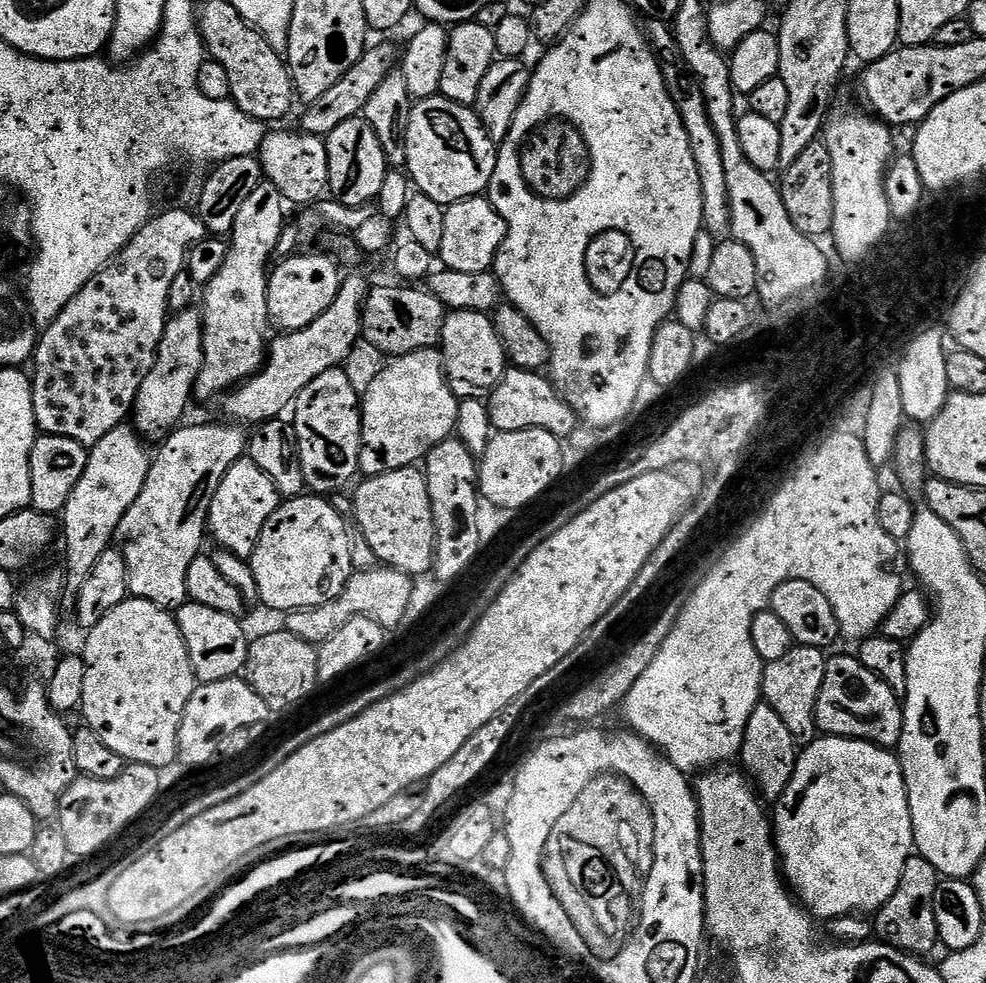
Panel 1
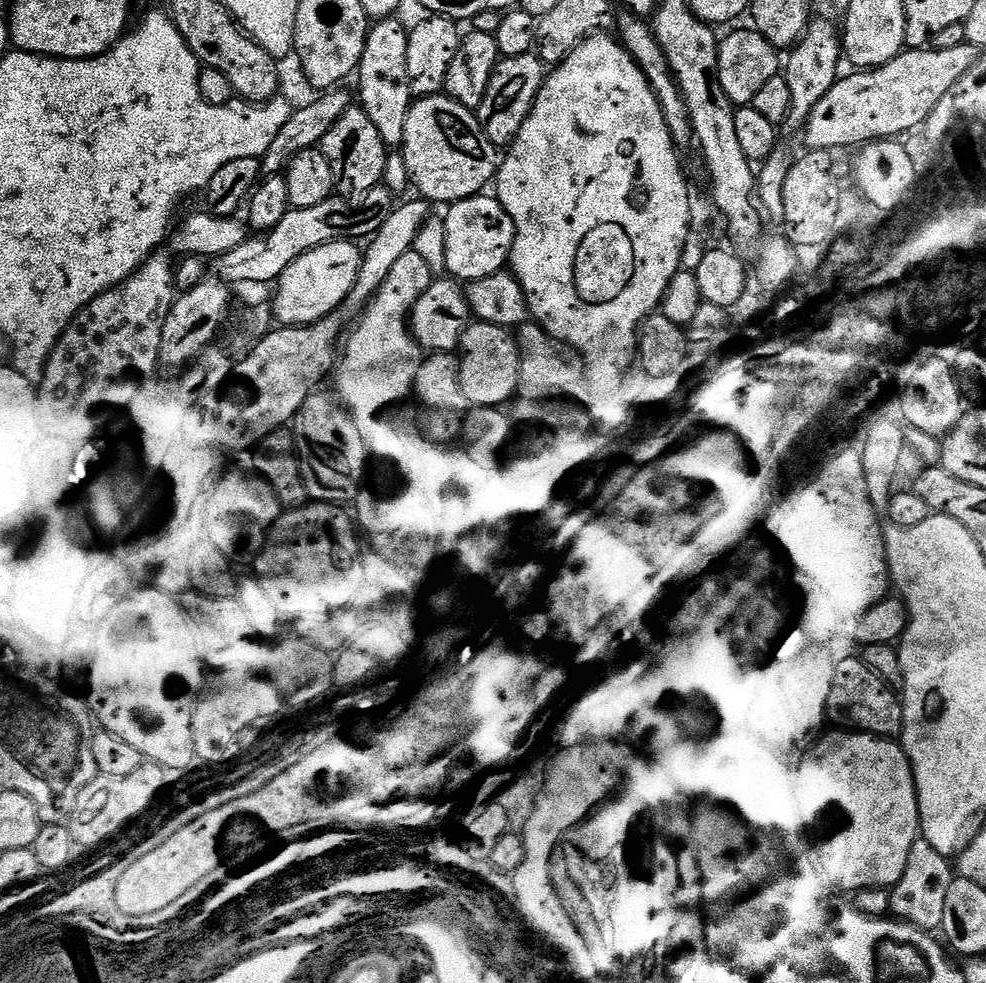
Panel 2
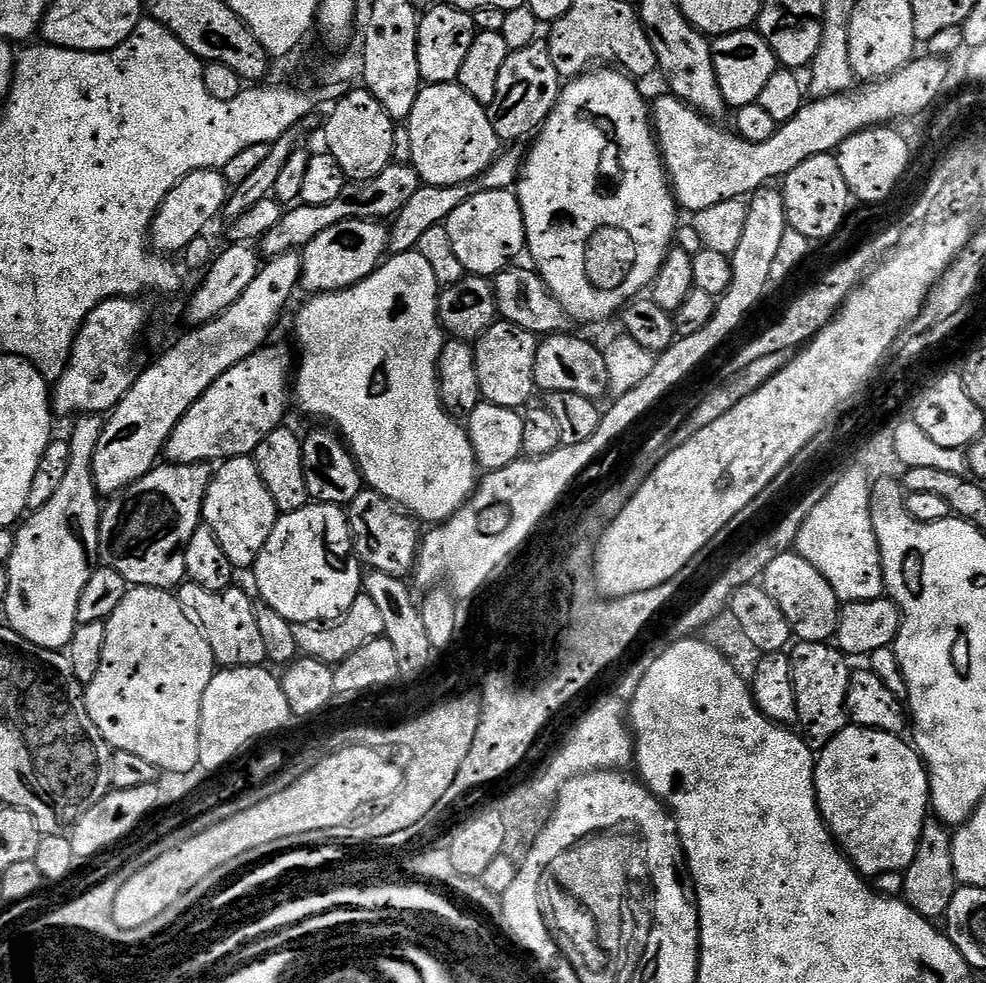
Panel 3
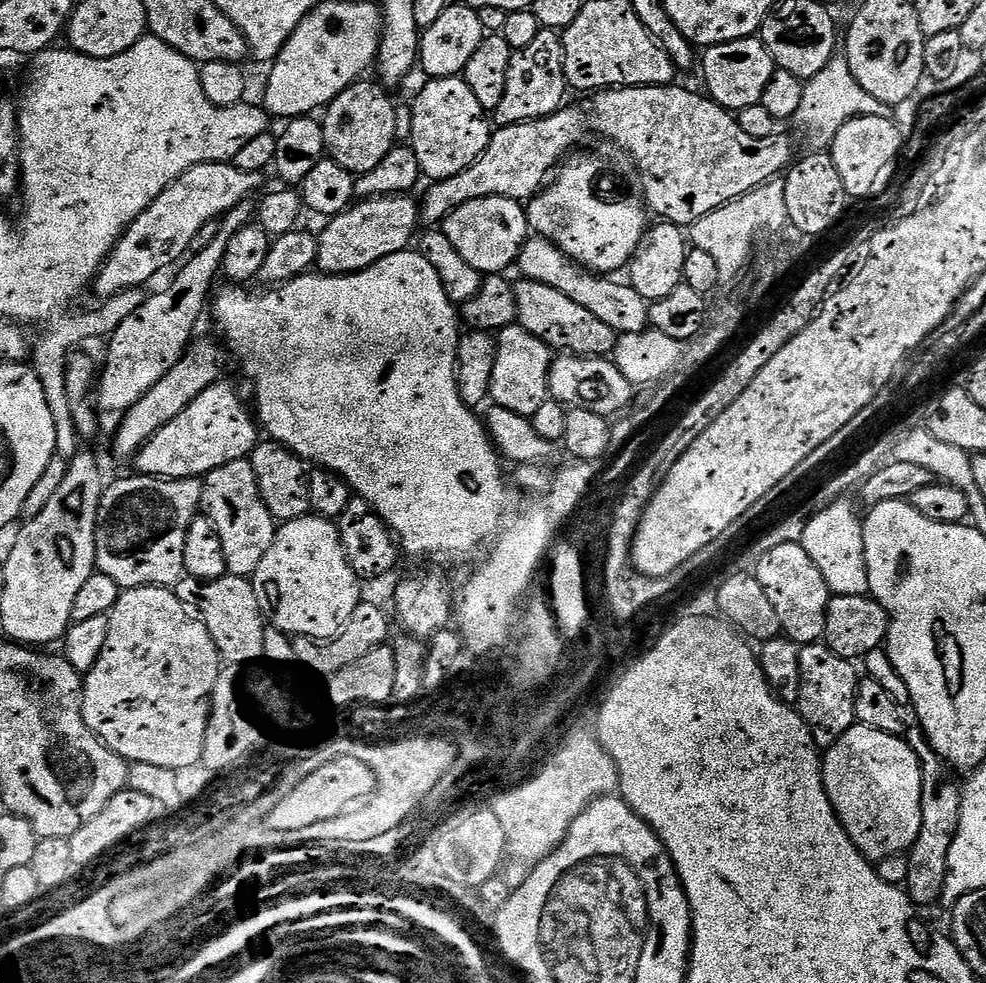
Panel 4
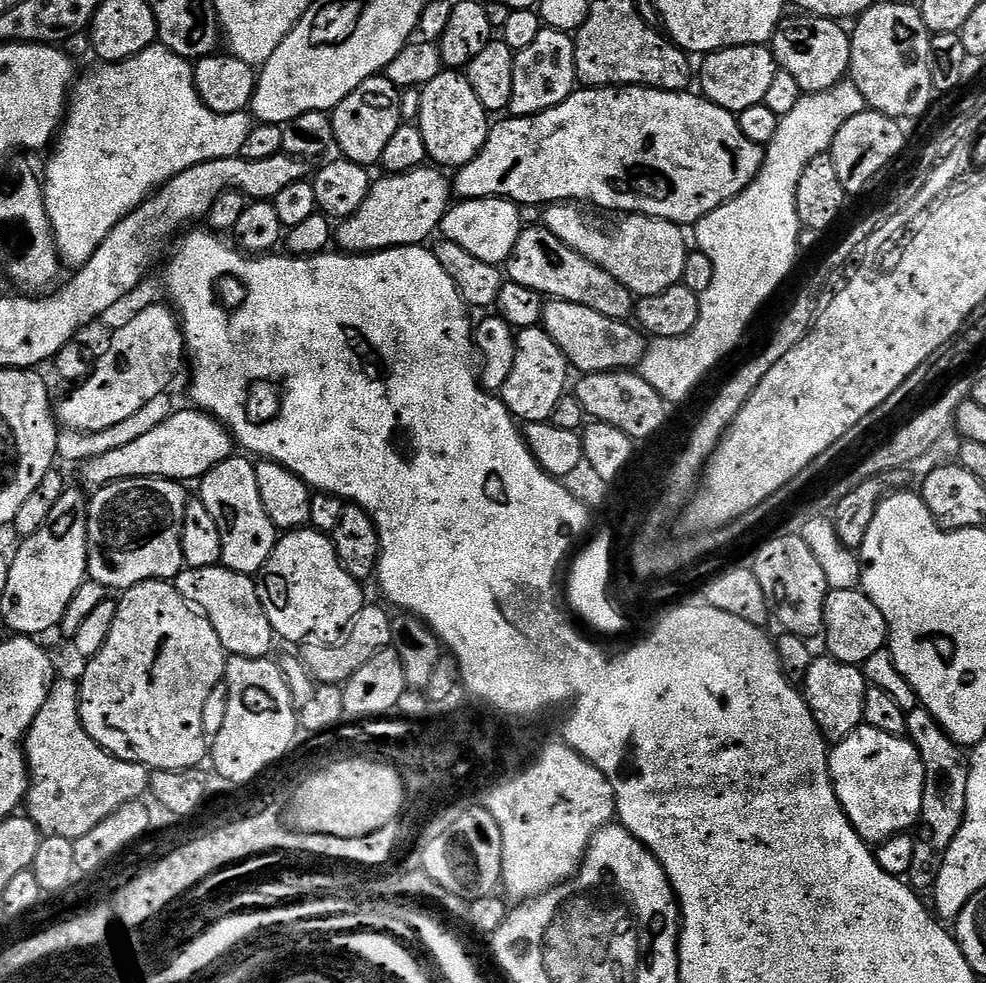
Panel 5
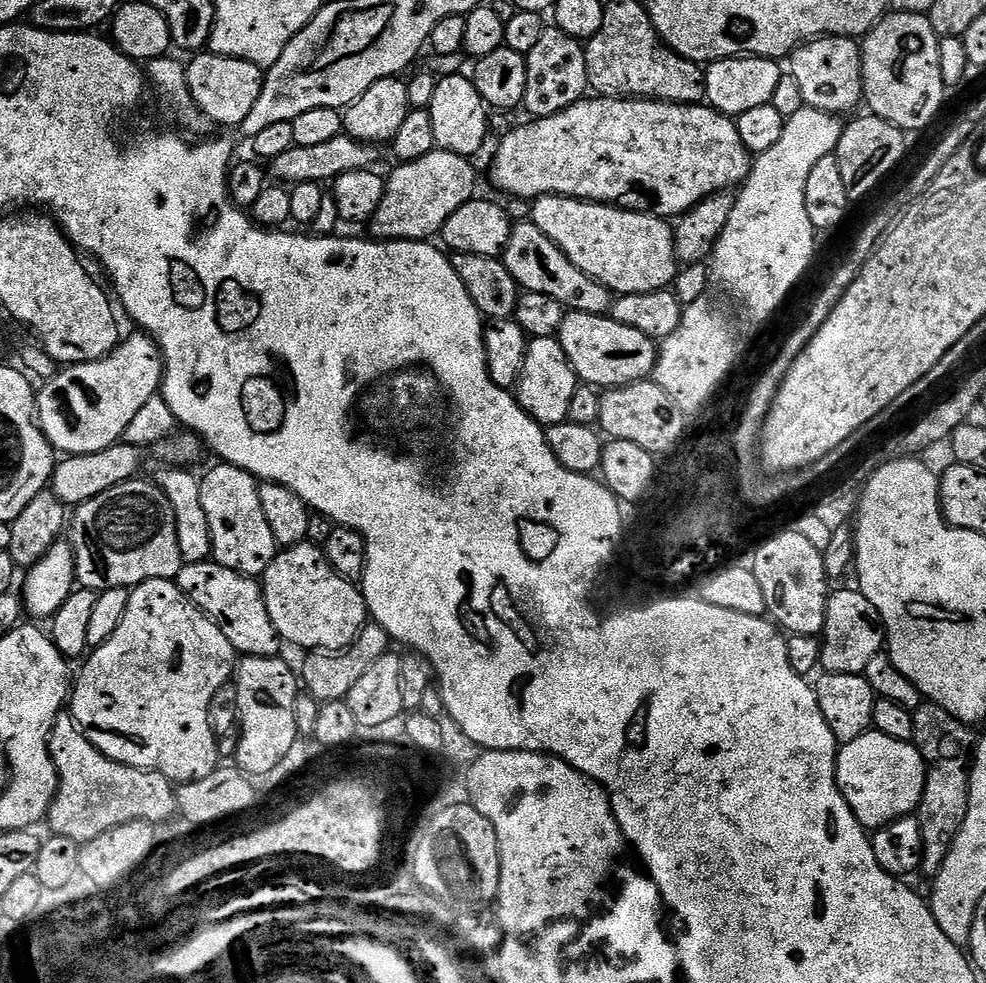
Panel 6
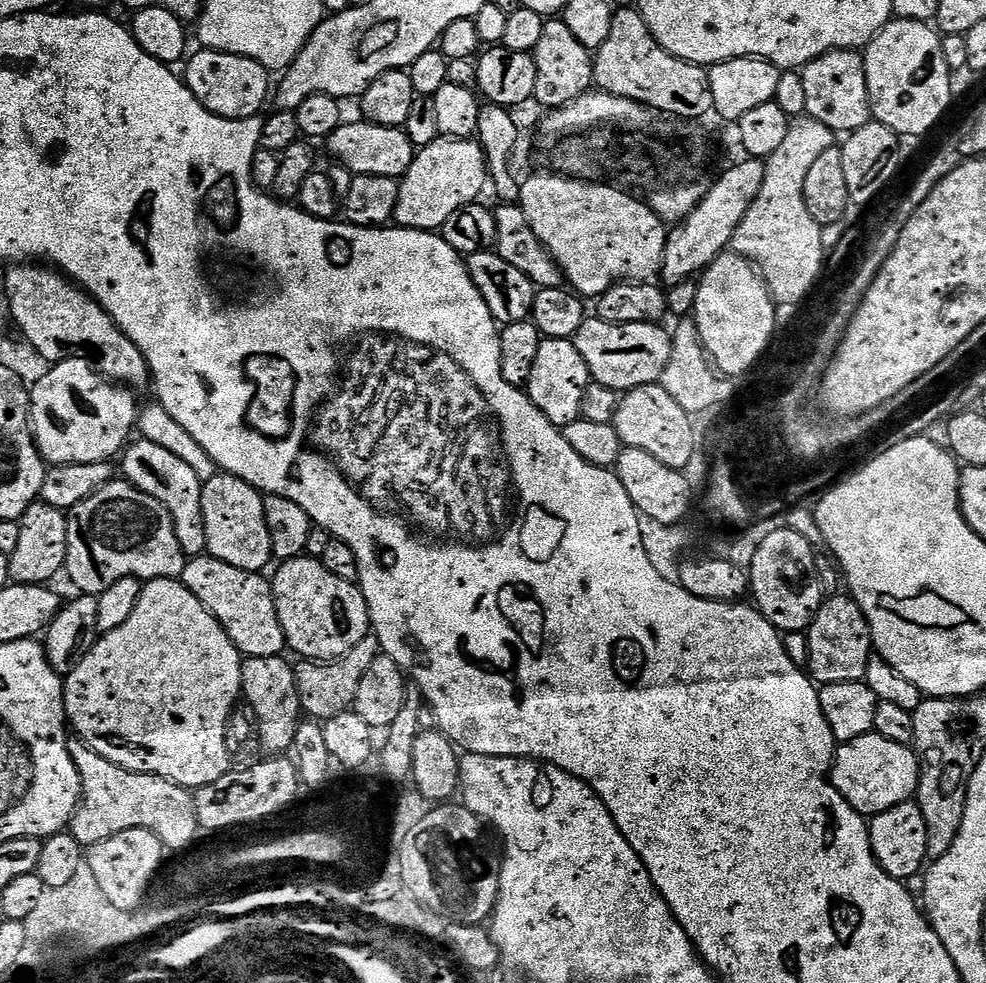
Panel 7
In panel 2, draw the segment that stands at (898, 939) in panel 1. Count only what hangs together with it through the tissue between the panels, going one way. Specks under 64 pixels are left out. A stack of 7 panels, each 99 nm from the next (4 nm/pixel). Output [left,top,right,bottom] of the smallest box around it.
[890,838,953,934]

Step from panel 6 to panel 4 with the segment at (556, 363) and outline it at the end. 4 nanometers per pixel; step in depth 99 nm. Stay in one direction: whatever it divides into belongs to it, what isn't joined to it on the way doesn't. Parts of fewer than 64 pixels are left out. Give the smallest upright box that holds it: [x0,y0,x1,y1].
[490,323,554,418]

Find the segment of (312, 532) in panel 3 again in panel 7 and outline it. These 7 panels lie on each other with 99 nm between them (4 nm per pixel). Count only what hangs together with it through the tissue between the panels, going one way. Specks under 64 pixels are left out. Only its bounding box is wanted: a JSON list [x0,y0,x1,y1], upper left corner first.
[271,554,370,662]

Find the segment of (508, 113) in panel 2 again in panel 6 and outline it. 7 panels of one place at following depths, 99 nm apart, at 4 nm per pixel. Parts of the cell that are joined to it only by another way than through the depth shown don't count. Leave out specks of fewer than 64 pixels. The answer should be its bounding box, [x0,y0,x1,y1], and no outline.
[522,27,589,117]

